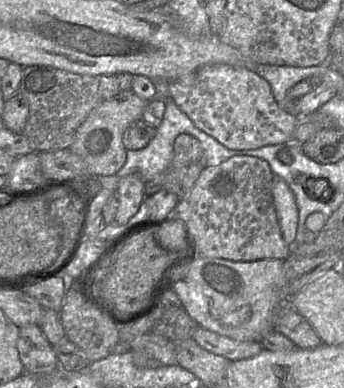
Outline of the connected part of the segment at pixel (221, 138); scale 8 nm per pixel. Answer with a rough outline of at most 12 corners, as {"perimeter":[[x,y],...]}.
{"perimeter":[[207,65],[168,80],[194,125],[231,150],[293,141],[280,109],[245,67]]}

